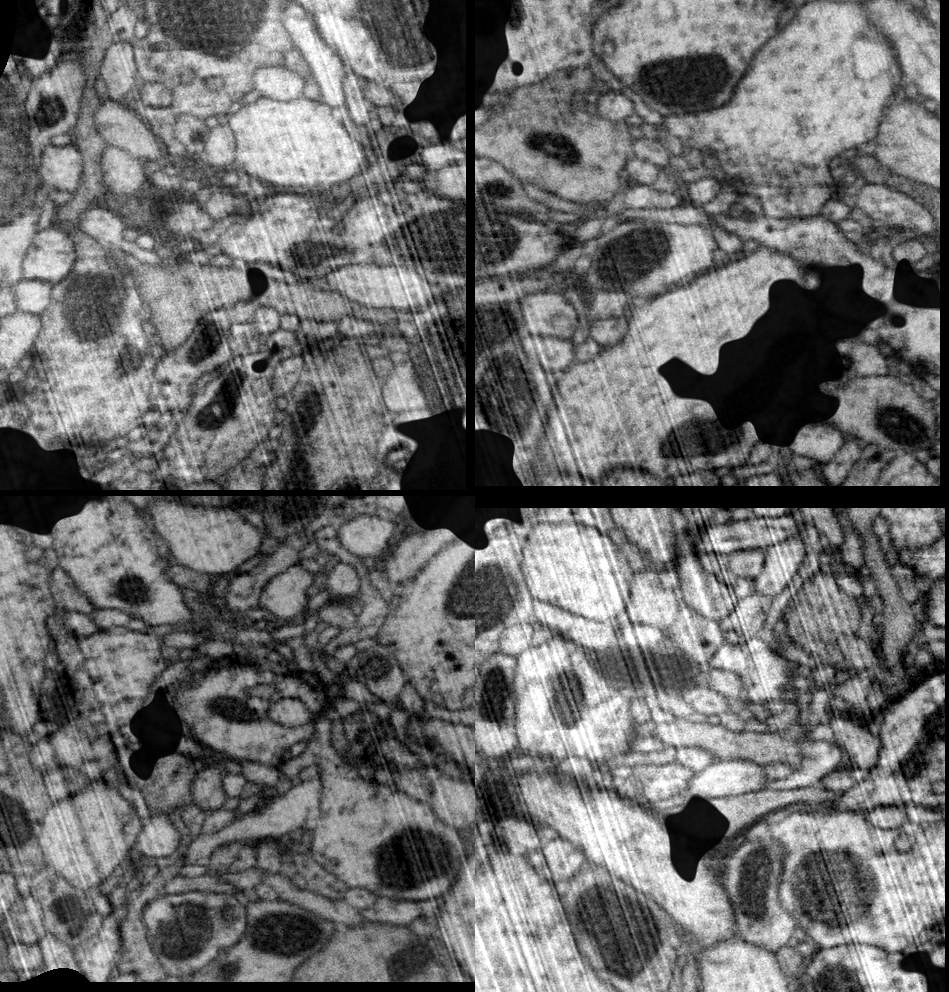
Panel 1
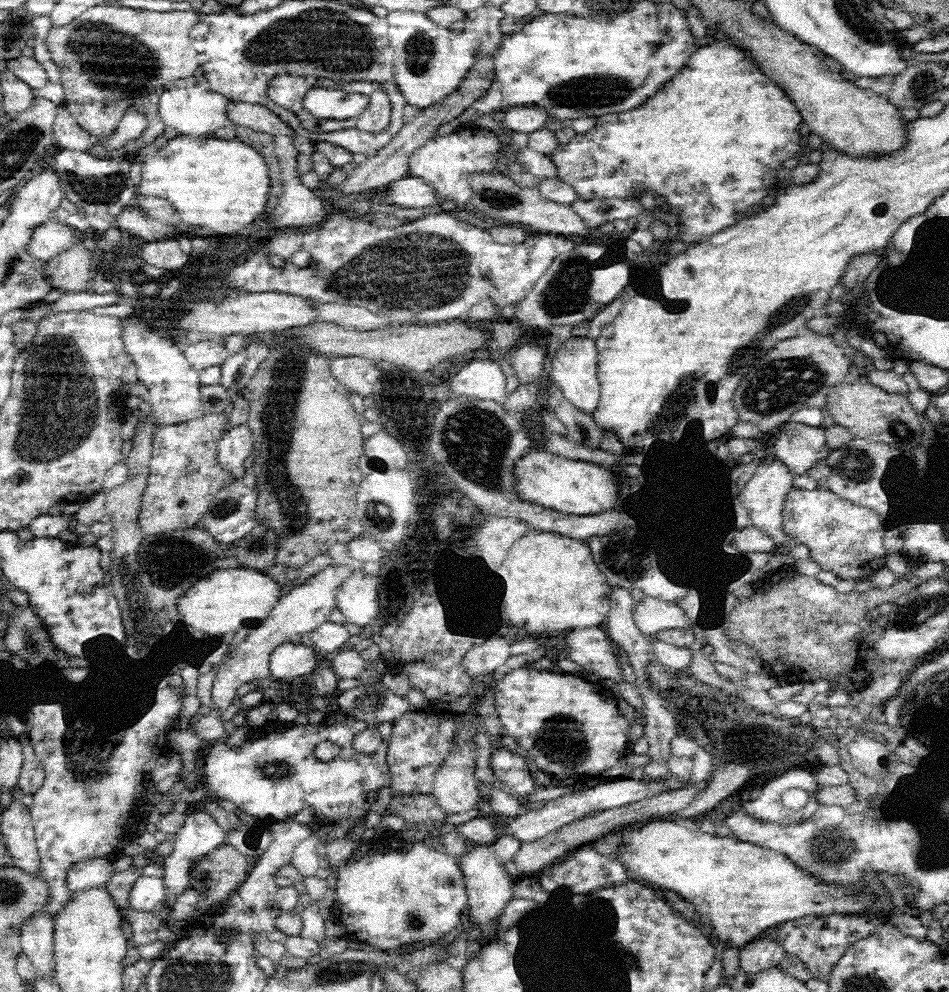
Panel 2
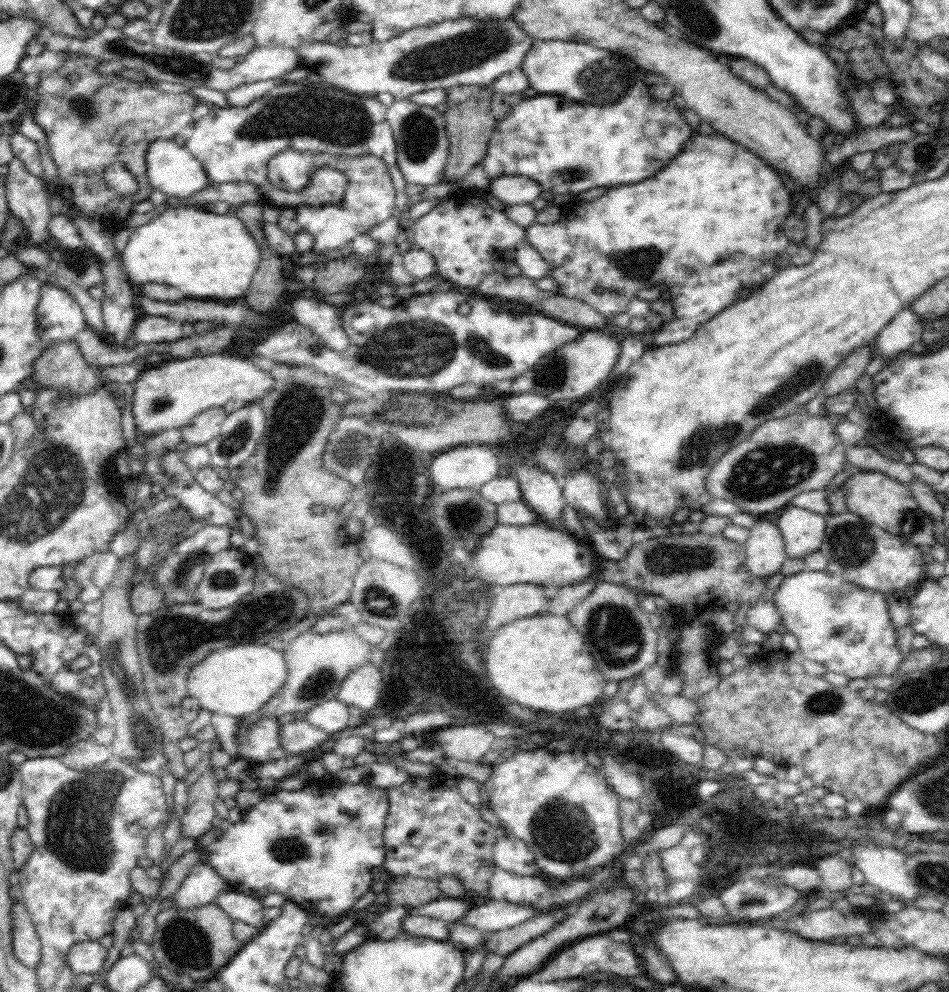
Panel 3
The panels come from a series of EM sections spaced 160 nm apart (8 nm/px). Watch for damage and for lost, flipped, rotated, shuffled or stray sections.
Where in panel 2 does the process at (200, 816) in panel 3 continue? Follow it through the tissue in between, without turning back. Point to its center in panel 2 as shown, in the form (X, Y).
(306, 607)

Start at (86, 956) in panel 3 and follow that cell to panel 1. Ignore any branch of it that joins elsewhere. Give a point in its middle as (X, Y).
(61, 783)

